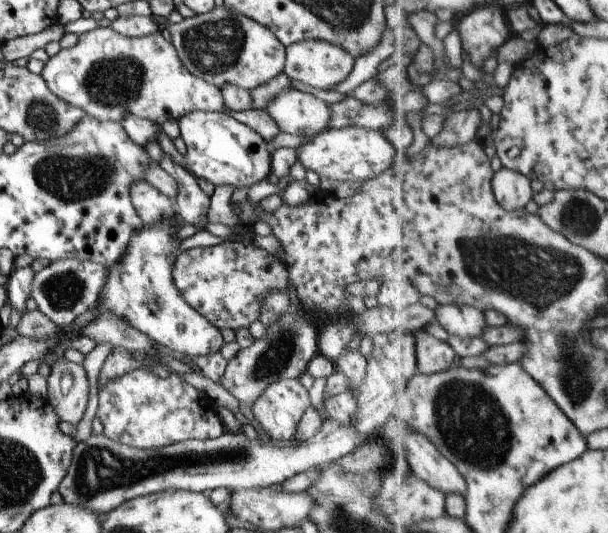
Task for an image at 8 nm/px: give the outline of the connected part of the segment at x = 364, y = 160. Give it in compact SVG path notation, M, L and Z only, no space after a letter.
M360 127L329 128L298 147L298 161L305 170L316 172L320 179L344 182L359 181L362 183L375 179L390 167L400 154L404 155L406 161L409 151L398 150L385 139L382 131Z

